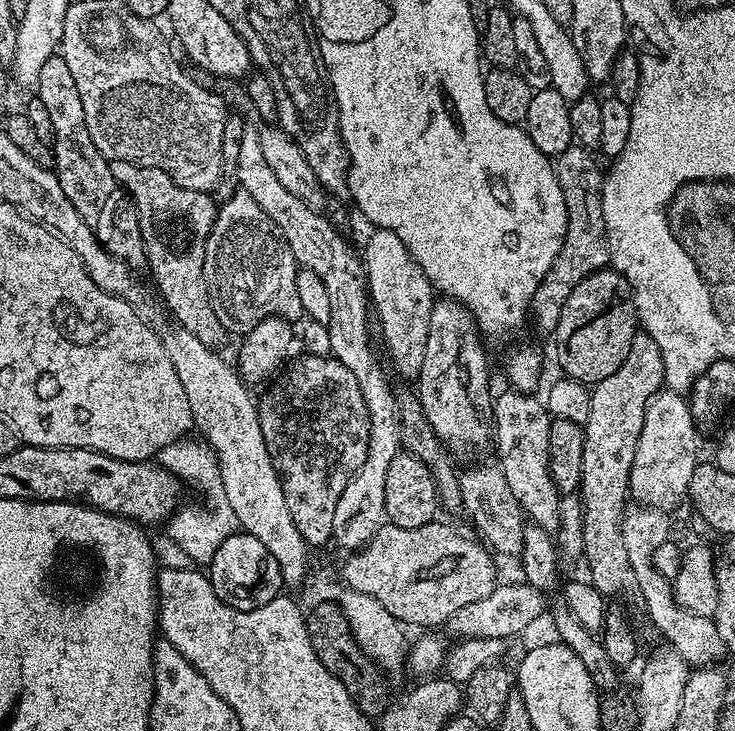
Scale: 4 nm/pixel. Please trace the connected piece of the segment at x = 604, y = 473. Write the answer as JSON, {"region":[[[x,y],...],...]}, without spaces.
{"region":[[[640,330],[630,346],[630,354],[626,354],[626,362],[622,362],[610,378],[602,378],[602,382],[591,389],[589,418],[582,425],[584,449],[578,496],[584,505],[582,560],[588,563],[586,576],[604,598],[631,589],[636,583],[630,557],[622,542],[620,524],[626,511],[624,499],[627,501],[630,496],[634,454],[641,448],[640,435],[646,418],[646,406],[664,387],[664,367],[658,342],[654,342],[646,331]]]}

